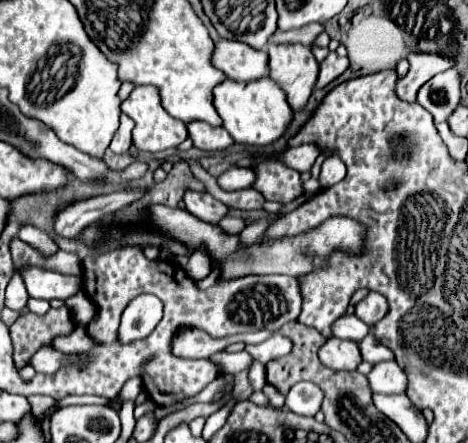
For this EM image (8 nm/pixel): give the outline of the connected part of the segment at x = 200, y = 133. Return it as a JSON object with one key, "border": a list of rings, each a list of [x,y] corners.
{"border":[[[189,123],[189,137],[193,145],[203,151],[225,151],[233,145],[231,135],[223,127],[209,127],[207,123]]]}

